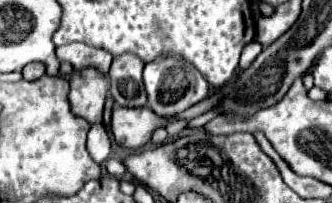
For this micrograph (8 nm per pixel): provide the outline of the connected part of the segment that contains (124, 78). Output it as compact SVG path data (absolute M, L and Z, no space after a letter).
M135 56L115 58L109 70L111 96L119 106L147 106L147 94L141 80L143 62Z

